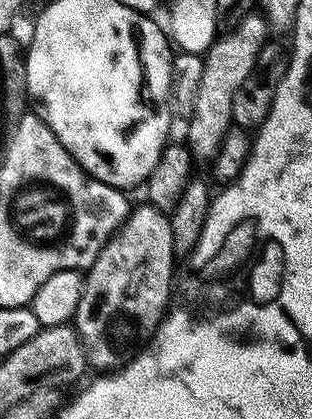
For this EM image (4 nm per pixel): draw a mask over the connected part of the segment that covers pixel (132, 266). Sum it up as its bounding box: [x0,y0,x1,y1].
[74,203,178,370]

